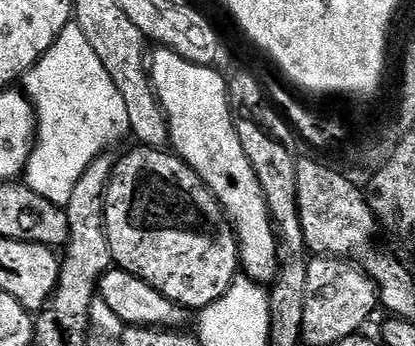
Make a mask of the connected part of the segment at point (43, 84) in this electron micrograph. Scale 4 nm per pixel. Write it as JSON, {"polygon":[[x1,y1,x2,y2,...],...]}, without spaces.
{"polygon":[[72,24,63,29,49,52,45,52,21,79,36,120,33,145,25,167,25,185,46,202,57,200,58,205,65,208,85,168,108,149,107,145,119,130,120,111,116,107,115,111,106,96,95,90,99,78,101,82,103,77,103,65,97,60,97,52,89,48,89,40,85,40,81,28]]}

